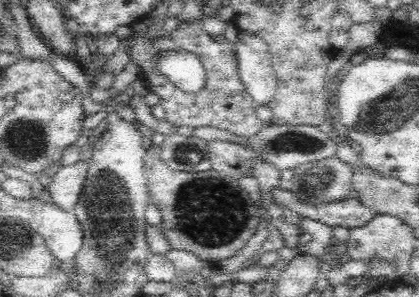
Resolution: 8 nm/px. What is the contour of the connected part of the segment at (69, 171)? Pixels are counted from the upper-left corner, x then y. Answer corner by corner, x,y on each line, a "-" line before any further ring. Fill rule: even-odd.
83,160
69,166
62,165
51,177
49,191
52,199
50,202
64,210
74,211
88,175
88,167
90,162

